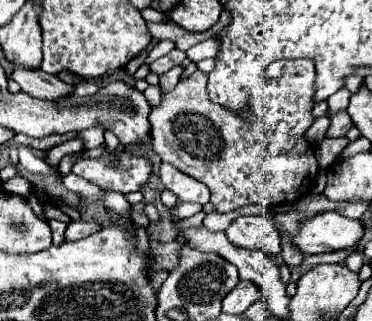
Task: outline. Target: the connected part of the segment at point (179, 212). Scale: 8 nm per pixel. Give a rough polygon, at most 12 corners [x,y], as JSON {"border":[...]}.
{"border":[[177,203],[171,213],[177,219],[187,219],[199,213],[201,205]]}

